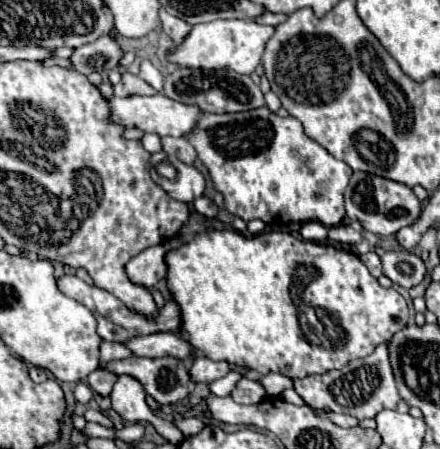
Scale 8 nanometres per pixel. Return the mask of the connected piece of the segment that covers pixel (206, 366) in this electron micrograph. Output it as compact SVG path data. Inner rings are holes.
M194 357L190 367L190 381L194 383L212 383L220 377L224 377L230 371L230 365L226 361L212 361L208 357Z

